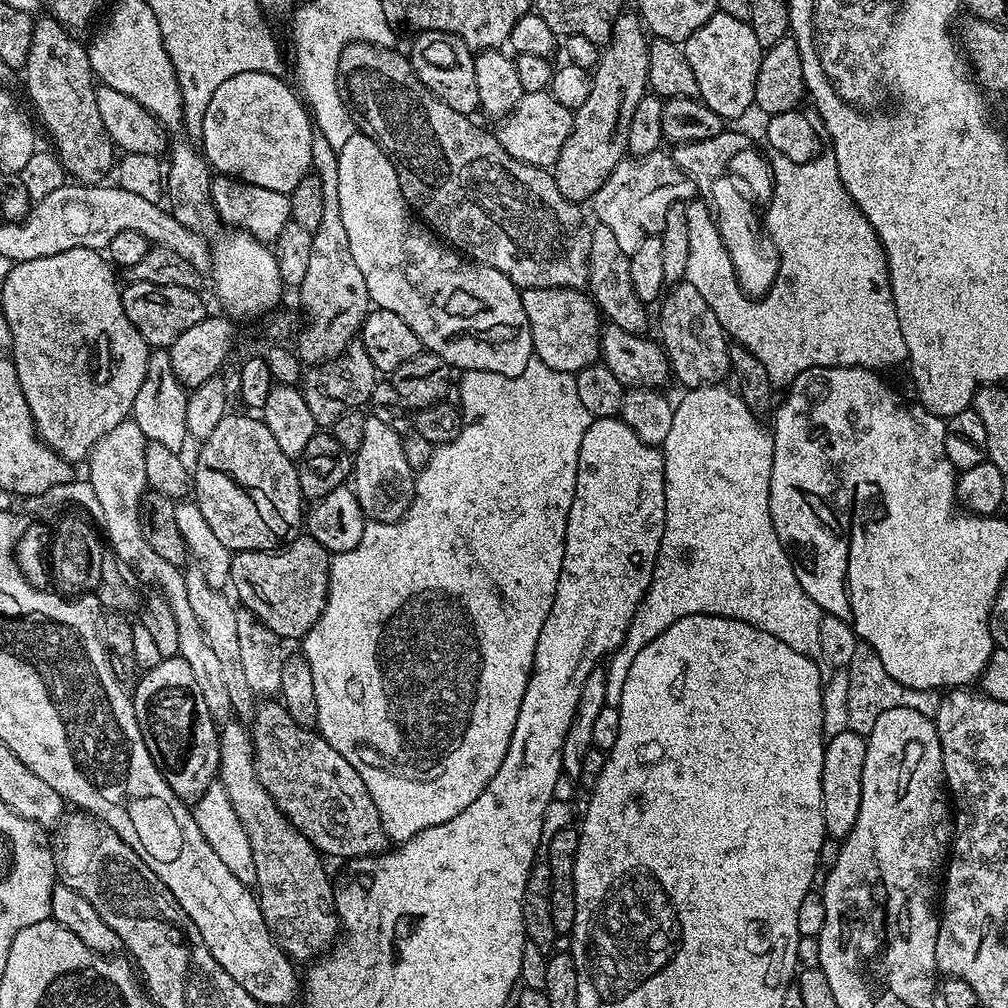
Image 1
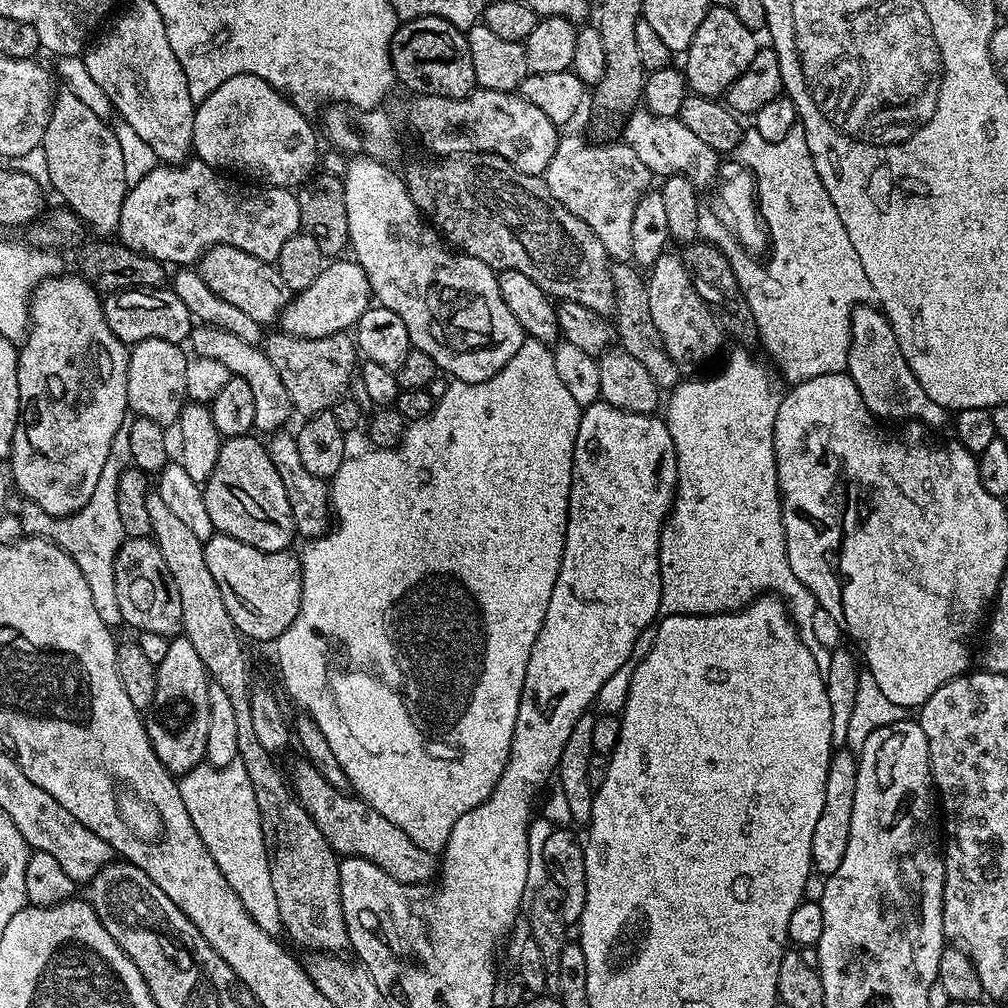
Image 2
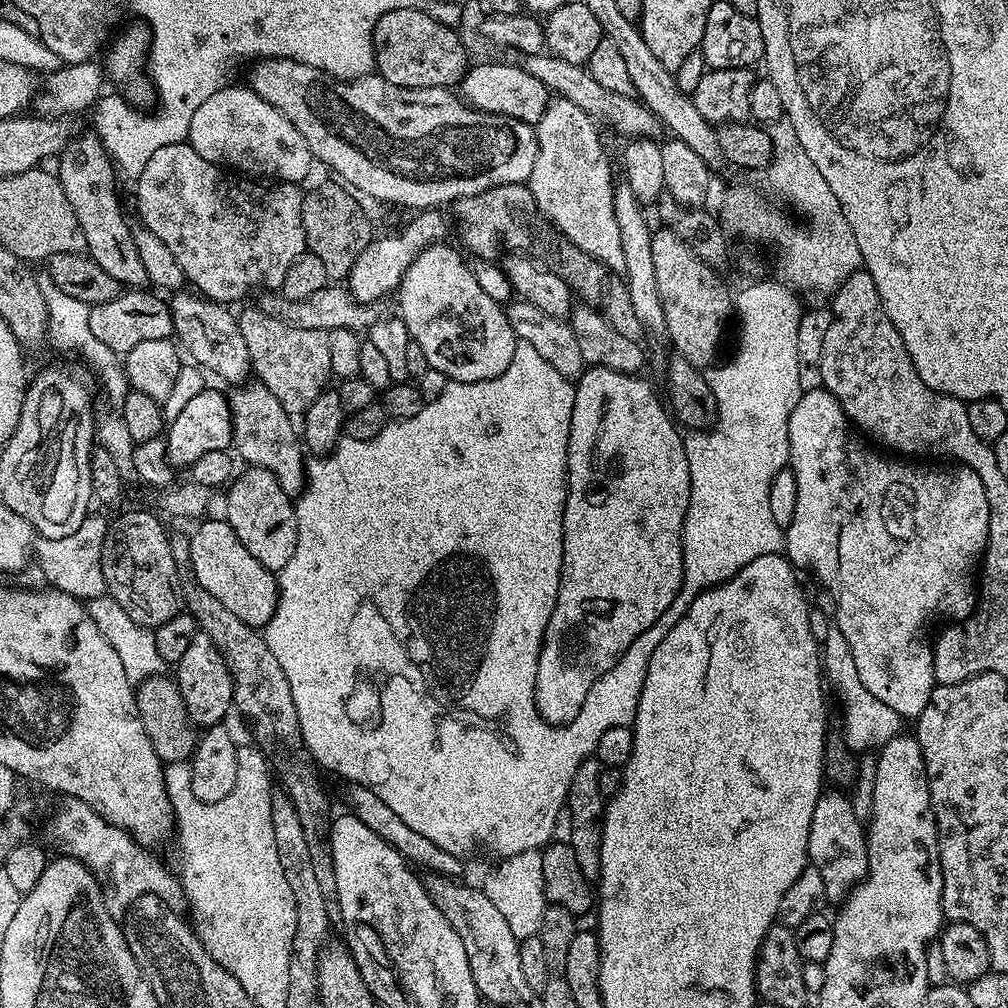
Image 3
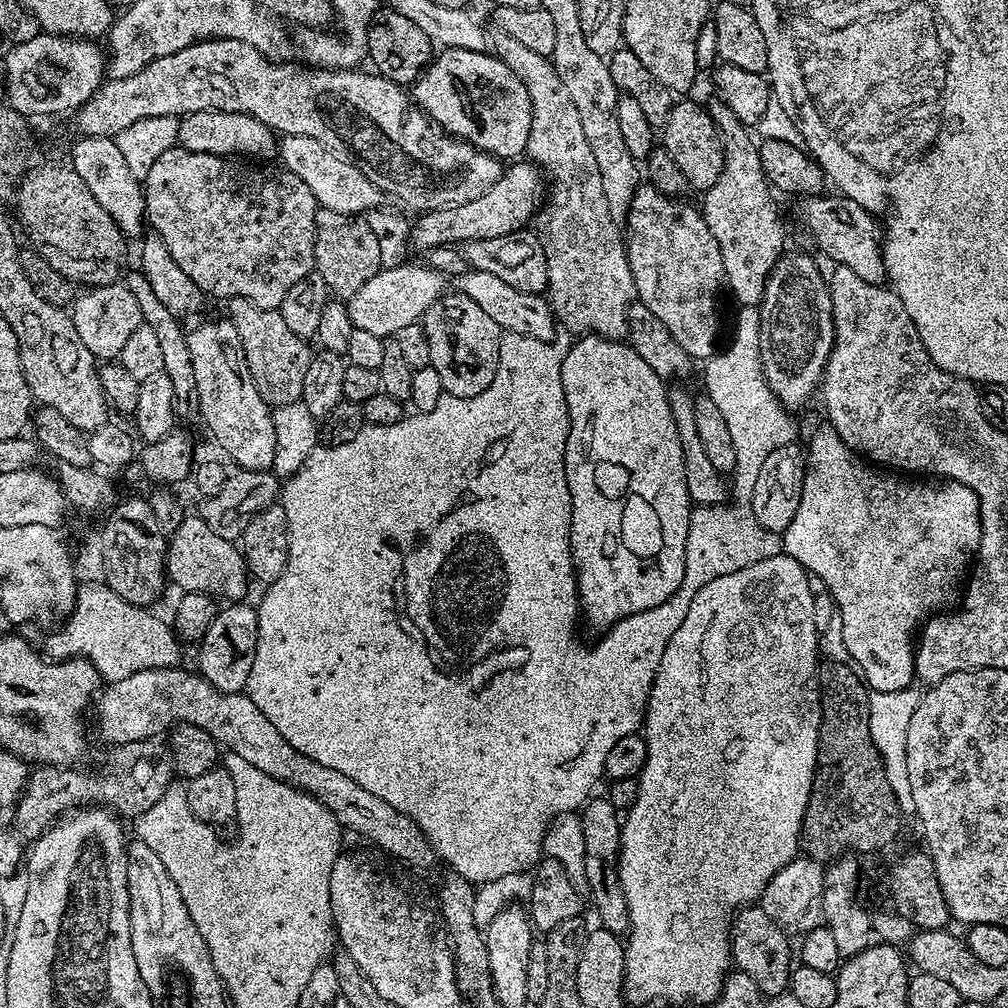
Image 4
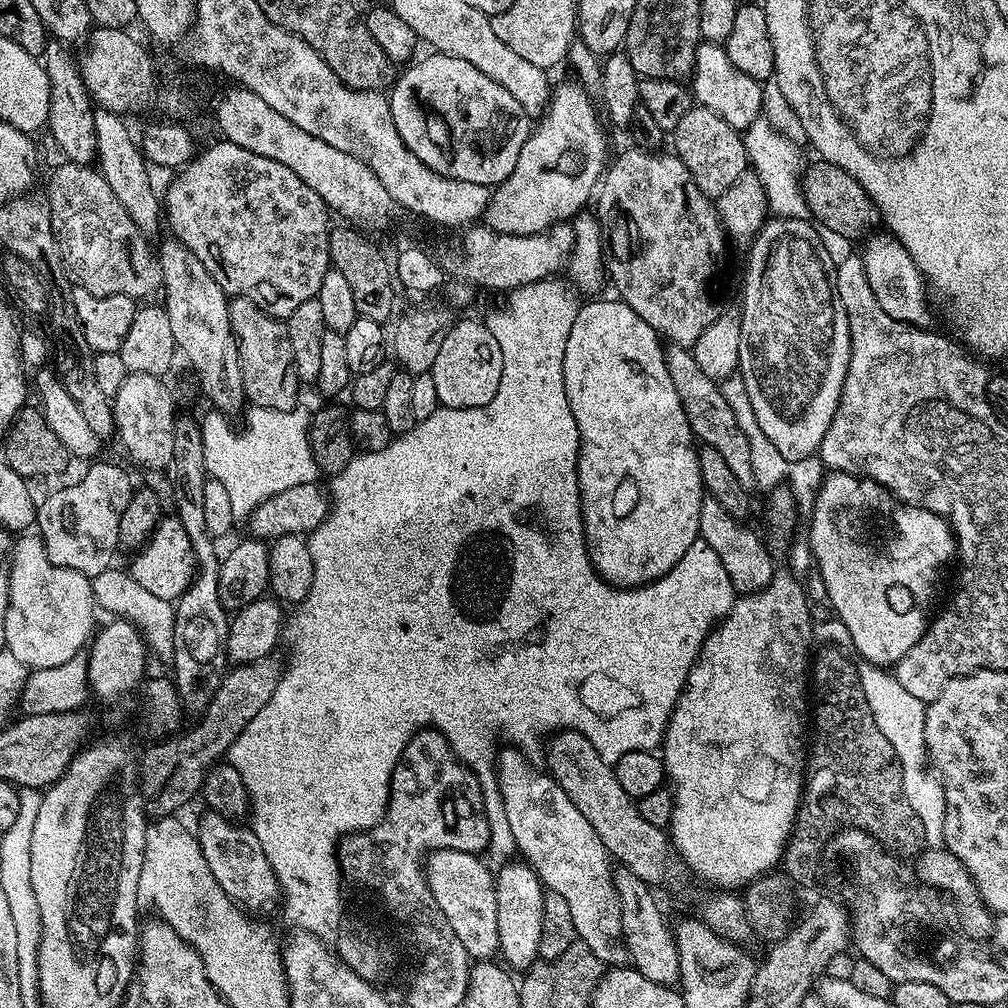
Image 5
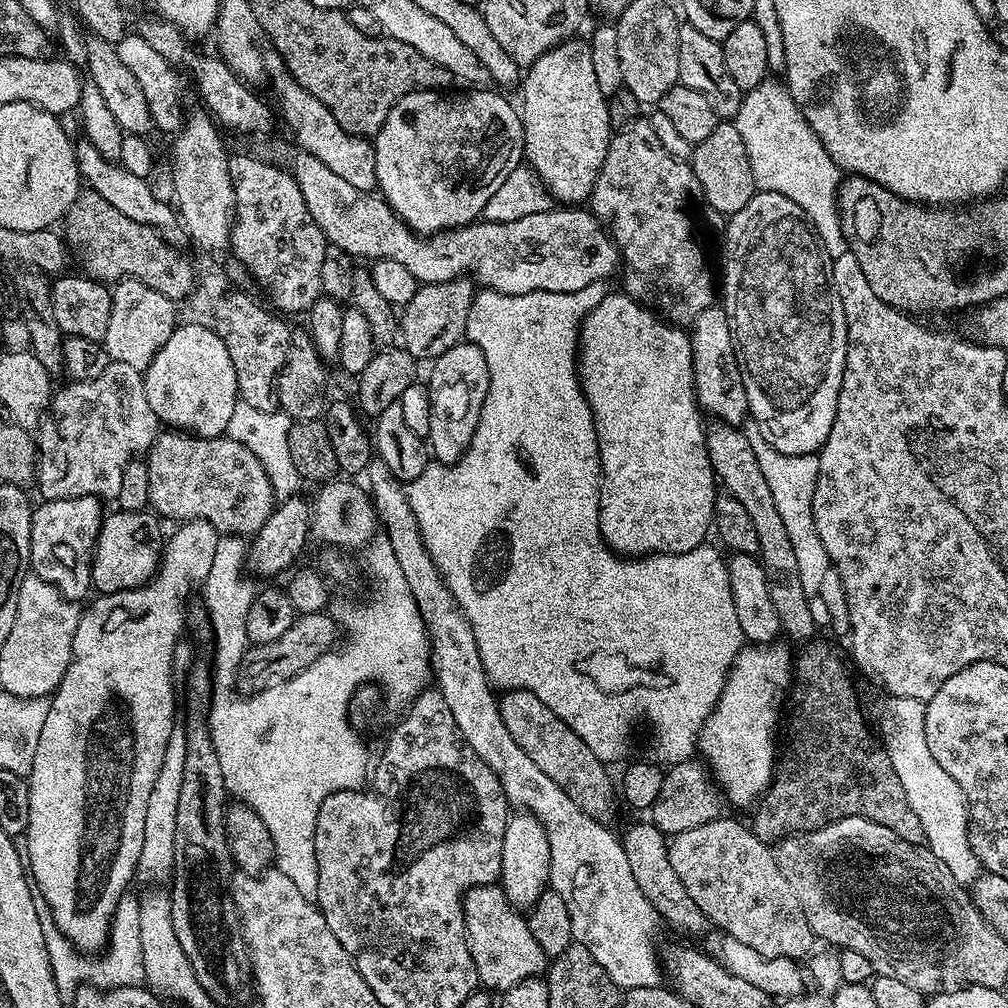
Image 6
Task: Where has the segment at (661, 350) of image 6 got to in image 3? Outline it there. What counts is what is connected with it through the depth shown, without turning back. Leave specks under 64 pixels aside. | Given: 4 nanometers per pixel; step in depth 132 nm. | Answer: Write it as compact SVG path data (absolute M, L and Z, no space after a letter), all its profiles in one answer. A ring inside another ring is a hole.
M588 366L574 384L574 414L570 422L568 443L568 493L564 507L564 561L558 598L554 602L554 614L550 614L550 622L546 626L546 634L540 647L534 690L538 714L548 724L565 726L572 719L573 723L583 713L584 706L589 703L592 695L592 687L600 683L602 674L606 674L619 662L620 655L628 649L630 642L634 642L634 638L638 638L638 634L642 634L642 630L650 630L650 626L654 626L654 622L662 618L670 602L674 602L674 598L680 593L680 583L684 580L684 519L690 502L690 466L686 462L684 436L677 421L670 415L665 401L660 401L655 390L646 381L639 380L640 378L631 372Z

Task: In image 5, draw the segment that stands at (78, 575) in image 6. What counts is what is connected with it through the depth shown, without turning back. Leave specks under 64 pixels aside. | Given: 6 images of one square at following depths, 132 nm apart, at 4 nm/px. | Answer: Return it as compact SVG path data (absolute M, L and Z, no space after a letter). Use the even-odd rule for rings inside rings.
M92 464L85 470L84 477L82 477L81 480L76 480L73 484L68 484L65 488L60 488L57 492L50 493L44 501L41 499L36 510L36 522L34 528L39 535L41 542L46 546L46 554L50 558L50 562L54 562L54 566L62 566L63 568L69 568L70 570L78 570L78 574L82 574L89 578L102 574L107 568L113 567L114 560L112 560L112 555L115 554L116 548L119 549L121 547L118 522L122 522L122 510L126 510L126 506L130 506L133 491L134 483L132 484L132 476L122 465Z

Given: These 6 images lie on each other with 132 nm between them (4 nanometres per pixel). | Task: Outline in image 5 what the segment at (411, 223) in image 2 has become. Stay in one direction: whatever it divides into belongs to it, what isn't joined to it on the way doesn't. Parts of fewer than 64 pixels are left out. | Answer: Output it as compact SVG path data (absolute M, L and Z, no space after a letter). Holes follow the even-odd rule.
M457 319L450 334L446 334L446 342L442 342L442 350L438 350L438 358L434 358L431 370L441 405L445 409L455 410L487 404L495 394L498 382L502 382L503 365L498 338L490 334L487 323Z

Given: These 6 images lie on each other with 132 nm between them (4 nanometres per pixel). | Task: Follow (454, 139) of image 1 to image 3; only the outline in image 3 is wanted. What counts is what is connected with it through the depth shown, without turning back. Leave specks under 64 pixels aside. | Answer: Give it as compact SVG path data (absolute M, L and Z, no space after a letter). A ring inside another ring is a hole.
M527 183L499 184L476 196L466 196L455 201L456 224L460 227L460 240L482 260L496 260L501 254L534 254L554 274L571 286L573 293L584 298L583 303L600 311L602 318L618 330L618 334L631 340L645 335L638 314L634 314L634 302L630 302L630 290L625 277L608 268L601 260L578 250L565 236L560 235L538 210L534 194Z

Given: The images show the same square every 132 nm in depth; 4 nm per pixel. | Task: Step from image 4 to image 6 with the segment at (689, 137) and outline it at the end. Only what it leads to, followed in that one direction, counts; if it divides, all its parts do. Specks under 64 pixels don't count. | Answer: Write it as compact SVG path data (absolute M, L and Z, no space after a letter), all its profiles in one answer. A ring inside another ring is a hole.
M720 122L710 134L710 138L702 138L700 144L691 149L690 163L692 173L698 178L704 195L703 203L708 204L724 218L731 218L736 212L750 202L752 195L758 190L754 182L754 174L750 166L750 158L746 154L746 146L742 143L742 134L738 134L735 123Z

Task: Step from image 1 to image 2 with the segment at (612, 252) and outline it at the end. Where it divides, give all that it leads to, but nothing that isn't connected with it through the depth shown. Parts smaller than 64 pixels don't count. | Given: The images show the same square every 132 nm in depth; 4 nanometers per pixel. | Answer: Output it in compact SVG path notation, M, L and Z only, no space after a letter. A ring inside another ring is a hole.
M616 262L612 264L612 277L614 278L614 298L616 299L616 311L614 313L614 332L618 337L619 347L624 349L630 358L638 358L650 378L662 390L671 390L681 383L682 373L680 368L666 354L662 334L658 334L658 326L654 326L654 317L650 315L650 294L648 293L648 281L631 263Z

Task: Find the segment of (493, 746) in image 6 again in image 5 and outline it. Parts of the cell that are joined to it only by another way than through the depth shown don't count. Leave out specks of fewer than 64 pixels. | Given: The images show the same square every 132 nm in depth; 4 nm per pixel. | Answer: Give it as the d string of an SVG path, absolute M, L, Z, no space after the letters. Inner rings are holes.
M515 746L499 749L498 752L498 787L504 803L506 822L510 822L510 834L514 834L516 852L524 854L526 862L540 875L540 883L550 892L562 894L570 905L570 914L574 918L574 930L579 943L590 946L590 951L606 966L624 966L629 963L628 951L622 934L622 914L620 899L612 885L613 861L604 848L602 838L594 834L594 826L582 818L582 810L570 802L566 790L551 775L532 768L525 753Z

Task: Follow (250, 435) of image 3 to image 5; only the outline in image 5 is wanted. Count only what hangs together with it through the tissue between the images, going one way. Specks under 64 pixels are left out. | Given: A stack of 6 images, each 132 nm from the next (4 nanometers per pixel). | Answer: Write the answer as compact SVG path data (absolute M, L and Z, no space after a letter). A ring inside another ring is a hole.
M169 238L158 244L158 255L162 266L162 306L170 314L177 349L188 355L192 368L200 372L200 386L208 395L213 409L227 414L241 411L245 407L242 370L238 362L238 346L230 330L228 317L229 297L210 278L210 270L198 262L198 257L181 240Z

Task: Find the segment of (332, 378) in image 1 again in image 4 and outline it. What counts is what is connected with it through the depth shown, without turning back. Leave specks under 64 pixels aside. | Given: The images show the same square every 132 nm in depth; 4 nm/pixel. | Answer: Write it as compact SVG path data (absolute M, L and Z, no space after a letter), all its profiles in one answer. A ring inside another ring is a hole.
M237 296L231 297L227 304L227 315L238 330L238 338L242 342L242 350L250 366L250 374L262 398L267 400L273 409L303 401L306 370L310 370L314 355L313 349L308 349L309 341L294 334L294 330L286 326L286 318L282 318L279 310L269 310L250 302L250 298Z

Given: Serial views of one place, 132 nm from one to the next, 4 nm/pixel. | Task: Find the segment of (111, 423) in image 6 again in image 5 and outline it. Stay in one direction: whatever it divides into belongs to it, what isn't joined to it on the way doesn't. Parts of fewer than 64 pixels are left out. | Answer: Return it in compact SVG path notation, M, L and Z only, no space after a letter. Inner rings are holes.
M129 372L118 394L111 401L112 420L120 431L124 448L148 470L164 470L172 463L174 454L174 426L178 409L165 381L154 374Z

